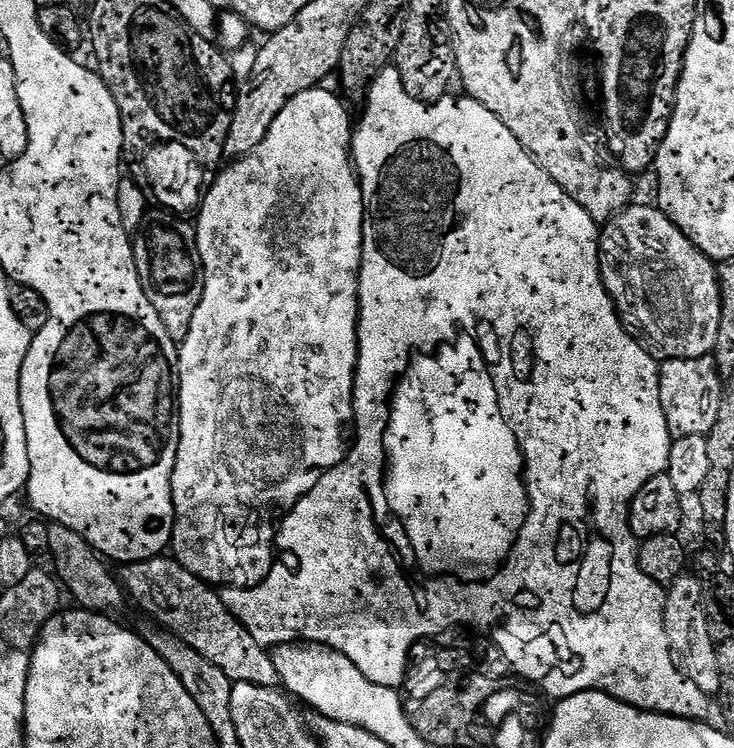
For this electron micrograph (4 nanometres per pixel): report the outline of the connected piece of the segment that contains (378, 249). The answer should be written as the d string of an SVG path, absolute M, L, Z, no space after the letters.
M389 66L384 71L376 75L372 81L372 87L368 90L368 98L363 105L364 117L358 120L354 128L352 138L352 159L355 167L358 169L358 179L360 189L364 195L364 253L360 263L360 325L358 326L358 342L360 343L360 353L356 363L356 385L352 391L352 414L354 417L354 429L356 428L356 445L347 449L343 462L338 466L331 468L324 477L310 490L306 495L287 509L284 521L279 521L278 531L276 533L275 547L284 552L289 552L296 559L296 565L293 568L287 568L280 562L273 563L268 577L253 588L230 588L225 587L222 595L224 605L250 630L254 642L258 642L263 648L273 649L281 644L295 644L300 641L311 642L314 644L325 644L328 648L333 648L335 652L340 652L370 682L378 686L399 689L400 683L404 680L404 671L408 668L408 655L412 652L412 643L415 640L423 641L436 629L442 630L444 626L452 625L453 622L473 621L475 624L498 624L498 639L500 645L503 645L503 652L511 654L517 667L525 678L539 681L543 689L547 692L566 694L573 696L579 692L598 691L605 692L608 696L613 696L623 704L629 704L635 708L640 708L643 712L656 712L660 716L677 716L683 720L698 720L701 722L709 719L712 708L710 698L694 686L685 678L683 671L678 667L668 645L666 638L666 626L664 625L664 597L665 589L654 582L647 574L640 569L640 558L638 555L638 541L632 535L628 525L628 506L632 499L650 482L650 478L663 476L667 473L668 463L670 462L671 446L674 437L670 434L666 414L662 412L662 398L660 397L660 364L656 357L651 356L644 348L644 345L629 334L620 321L620 315L616 312L614 302L606 290L606 286L600 277L600 228L594 218L546 170L537 166L535 158L521 146L518 138L506 130L506 126L486 106L482 106L478 101L471 98L452 101L452 98L445 98L435 102L416 100L402 86L402 78L394 66Z

